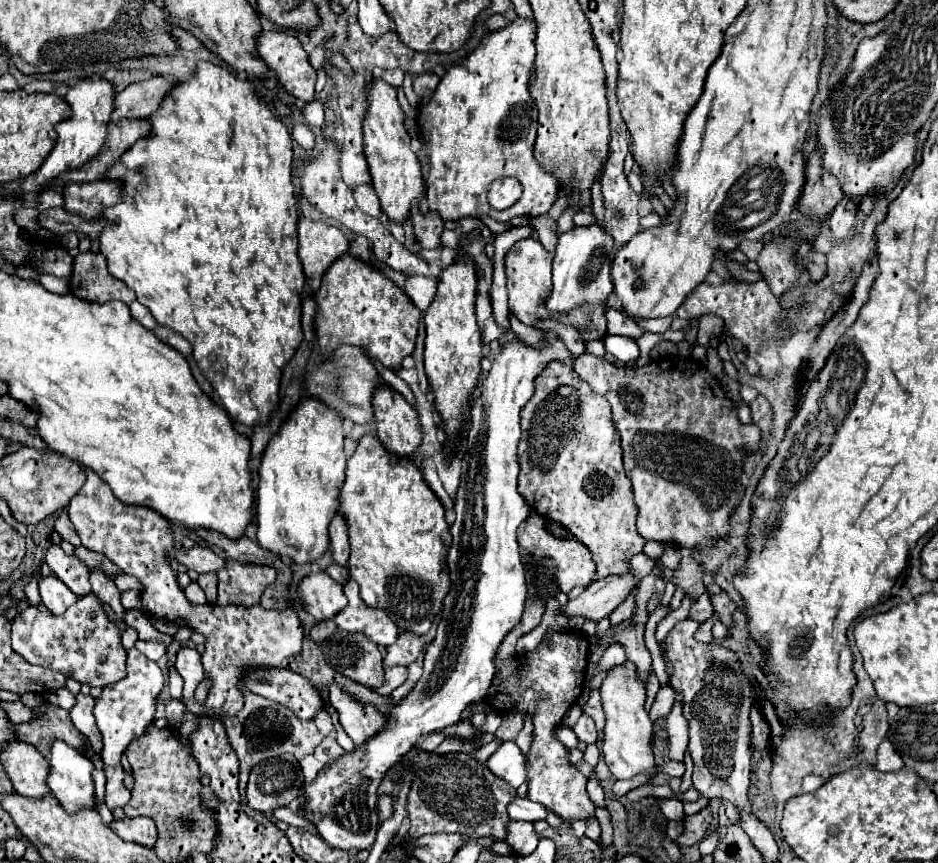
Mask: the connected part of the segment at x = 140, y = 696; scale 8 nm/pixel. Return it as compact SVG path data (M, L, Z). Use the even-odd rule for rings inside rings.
M136 648L127 651L126 662L127 674L118 684L104 686L102 694L96 698L94 706L94 718L96 726L102 734L102 762L104 762L104 774L106 774L106 792L104 792L104 802L110 810L118 806L126 806L130 800L130 792L124 788L124 770L120 764L122 752L126 746L144 736L146 728L154 722L156 714L156 698L159 697L160 690L164 686L164 675L158 668L156 662L150 662L146 656L142 656Z

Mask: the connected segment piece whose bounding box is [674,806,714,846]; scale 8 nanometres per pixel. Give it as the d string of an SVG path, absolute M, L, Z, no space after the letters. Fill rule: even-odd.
M706 806L706 808L702 808L698 814L692 814L692 816L684 816L684 832L674 840L678 846L692 846L692 844L698 844L702 838L704 838L704 834L706 834L706 830L708 830L708 826L710 826L710 822L712 822L712 808L710 806Z

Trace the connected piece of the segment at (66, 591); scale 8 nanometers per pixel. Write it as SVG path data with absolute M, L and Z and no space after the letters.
M54 574L42 576L38 580L38 590L44 606L50 608L50 612L54 614L62 614L70 604L74 604L74 600L78 600L78 596L70 592L70 588L66 588L66 584Z

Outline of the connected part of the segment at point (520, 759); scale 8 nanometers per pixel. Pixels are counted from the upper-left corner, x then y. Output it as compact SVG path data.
M514 741L503 742L488 758L486 766L494 776L506 780L512 788L518 788L522 782L526 782L526 758Z

